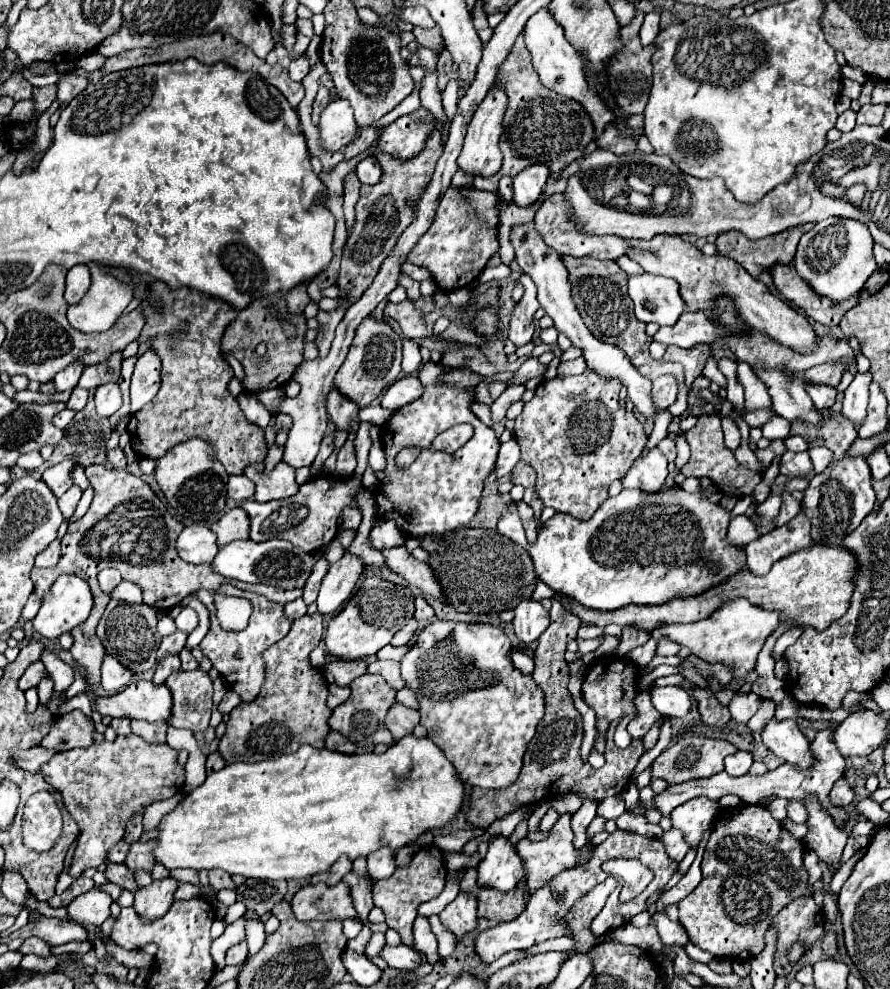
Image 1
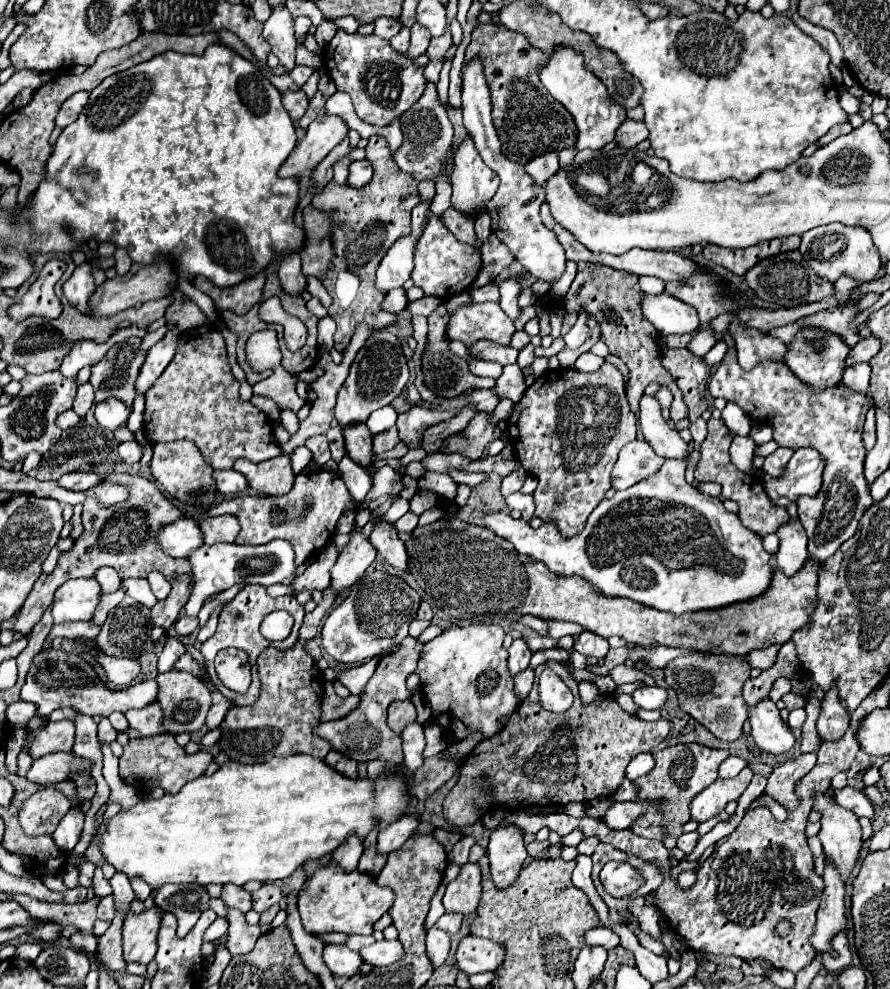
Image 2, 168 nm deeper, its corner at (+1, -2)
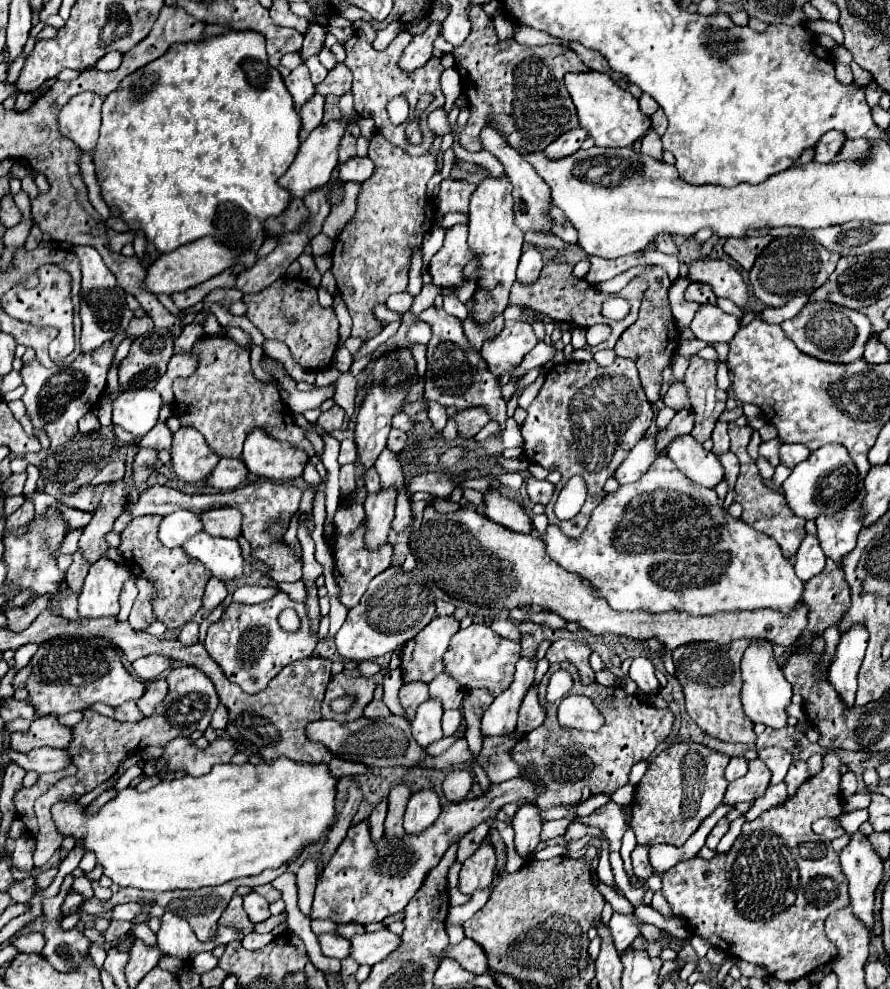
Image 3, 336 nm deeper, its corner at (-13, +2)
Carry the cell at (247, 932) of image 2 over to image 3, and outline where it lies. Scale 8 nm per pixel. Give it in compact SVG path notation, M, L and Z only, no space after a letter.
M250 932L248 936L242 938L242 946L248 948L248 950L258 950L258 948L264 948L270 940L274 938L274 934L258 934L258 932Z

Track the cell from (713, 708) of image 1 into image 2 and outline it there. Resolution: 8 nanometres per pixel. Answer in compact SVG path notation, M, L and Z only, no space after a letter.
M686 654L674 658L664 668L666 684L676 692L680 708L724 742L734 742L742 736L742 724L748 716L748 706L742 698L742 684L750 678L746 656L734 654Z

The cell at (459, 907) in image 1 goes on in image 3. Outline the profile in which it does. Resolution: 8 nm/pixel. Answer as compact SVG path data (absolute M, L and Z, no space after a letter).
M482 842L482 846L468 858L468 862L462 864L460 870L460 892L472 894L474 890L486 890L494 882L494 868L496 868L496 856L492 844Z

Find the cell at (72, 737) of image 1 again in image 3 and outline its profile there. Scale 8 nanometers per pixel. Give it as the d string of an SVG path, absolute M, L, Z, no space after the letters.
M56 716L36 718L28 732L14 732L10 736L10 748L16 752L30 752L42 746L52 748L68 748L74 738L74 730L70 726L58 724Z

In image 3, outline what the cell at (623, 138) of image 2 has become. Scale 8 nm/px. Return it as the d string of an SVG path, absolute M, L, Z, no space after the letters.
M658 110L658 112L654 112L652 116L650 116L650 122L652 122L652 130L656 132L656 134L664 134L666 132L666 126L668 126L668 122L666 122L666 116L664 116L664 112L662 110Z

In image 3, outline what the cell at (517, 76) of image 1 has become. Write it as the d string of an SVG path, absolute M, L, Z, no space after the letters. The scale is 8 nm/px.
M472 10L470 20L472 20L470 36L464 40L462 46L454 48L456 70L462 76L462 90L470 102L470 112L472 112L462 136L460 136L460 144L466 150L470 150L470 152L482 150L480 130L484 128L484 124L488 120L498 124L500 132L506 136L508 144L512 144L516 150L530 152L530 154L546 150L546 146L552 144L558 136L580 126L576 108L574 108L574 104L572 104L572 100L564 88L564 82L562 82L566 72L586 72L588 70L582 64L582 60L576 56L576 52L566 50L560 44L522 46L514 40L500 40L494 32L492 20L486 14L482 14L482 10Z

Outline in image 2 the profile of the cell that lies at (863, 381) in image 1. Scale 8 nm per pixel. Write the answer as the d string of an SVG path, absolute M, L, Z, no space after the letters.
M868 362L854 364L854 366L844 370L842 384L846 384L848 388L866 394L868 392L868 382L870 382L870 364Z

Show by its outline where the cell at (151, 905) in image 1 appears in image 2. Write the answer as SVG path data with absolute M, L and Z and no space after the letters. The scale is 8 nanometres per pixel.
M150 908L144 910L142 914L128 914L124 920L124 960L126 962L138 962L138 964L148 964L154 954L156 954L156 932L160 926L160 908Z

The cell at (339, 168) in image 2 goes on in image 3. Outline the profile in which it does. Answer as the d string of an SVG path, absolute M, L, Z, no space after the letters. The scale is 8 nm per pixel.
M348 130L346 136L340 142L340 162L346 162L346 160L350 160L354 156L356 156L356 138Z

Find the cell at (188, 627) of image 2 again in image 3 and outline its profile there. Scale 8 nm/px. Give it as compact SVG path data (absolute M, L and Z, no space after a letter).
M208 580L206 584L206 590L204 590L204 598L202 598L202 608L206 612L212 612L216 606L222 604L222 600L226 598L228 594L228 588L226 584L220 584L220 580Z

